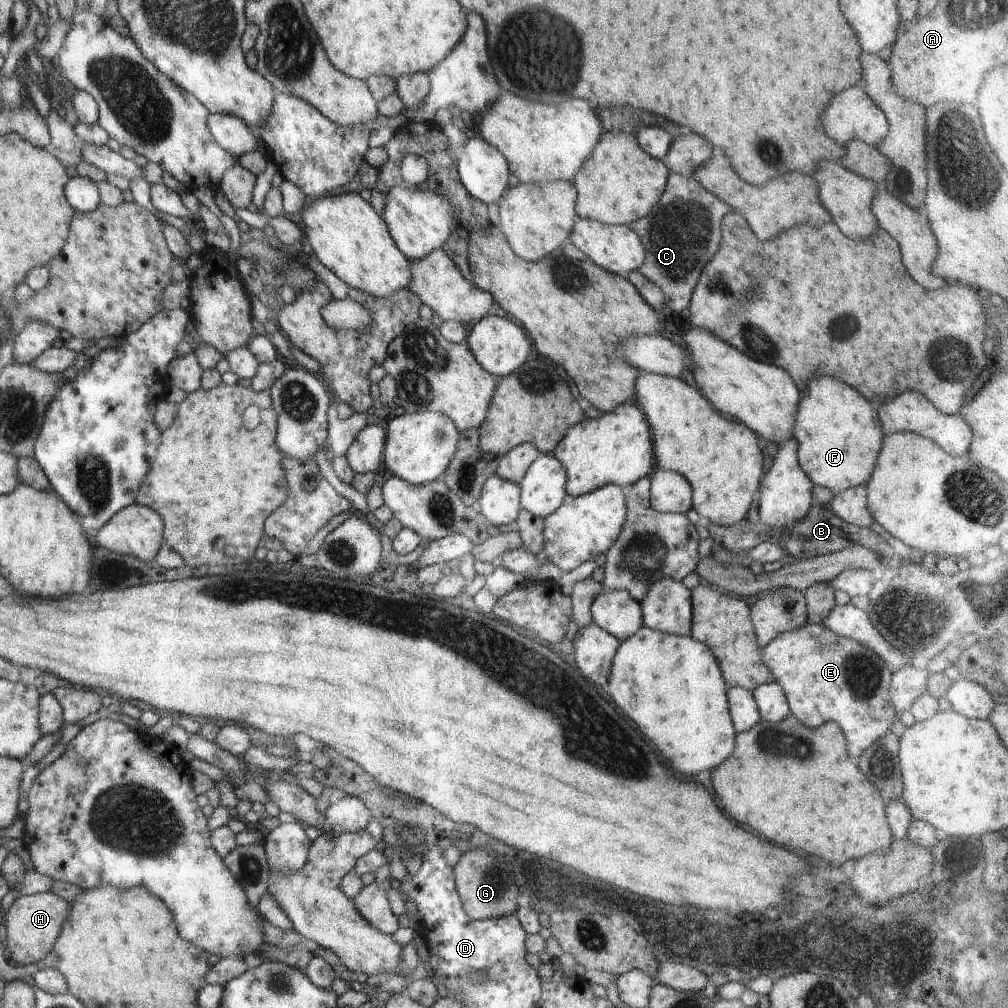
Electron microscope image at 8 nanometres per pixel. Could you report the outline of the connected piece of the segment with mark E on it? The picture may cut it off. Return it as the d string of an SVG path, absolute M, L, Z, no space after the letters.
M808 621L796 630L784 631L760 652L785 692L790 712L808 728L826 720L836 722L846 736L848 756L854 760L898 720L888 694L891 668L871 648L836 634L822 622Z

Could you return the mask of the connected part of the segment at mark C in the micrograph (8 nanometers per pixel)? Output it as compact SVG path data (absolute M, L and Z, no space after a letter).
M670 171L667 176L665 191L656 204L656 222L654 222L654 210L652 210L648 214L646 226L644 226L644 218L628 224L640 237L645 250L645 259L639 266L638 271L662 289L666 311L682 312L682 310L689 308L691 294L698 282L700 273L712 260L720 246L722 217L730 212L733 212L733 210L729 204L722 202L711 192L708 192L694 177Z

